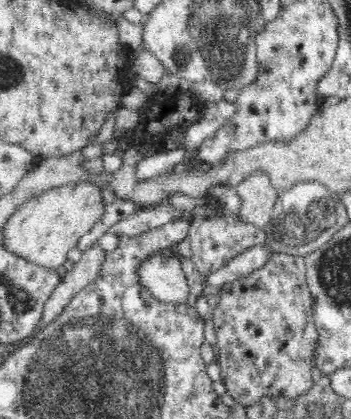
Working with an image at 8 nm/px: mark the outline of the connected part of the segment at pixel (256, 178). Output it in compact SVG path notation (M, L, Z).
M253 170L233 184L232 188L240 199L238 205L240 217L265 229L271 219L275 198L279 194L271 184L269 176L261 170Z

